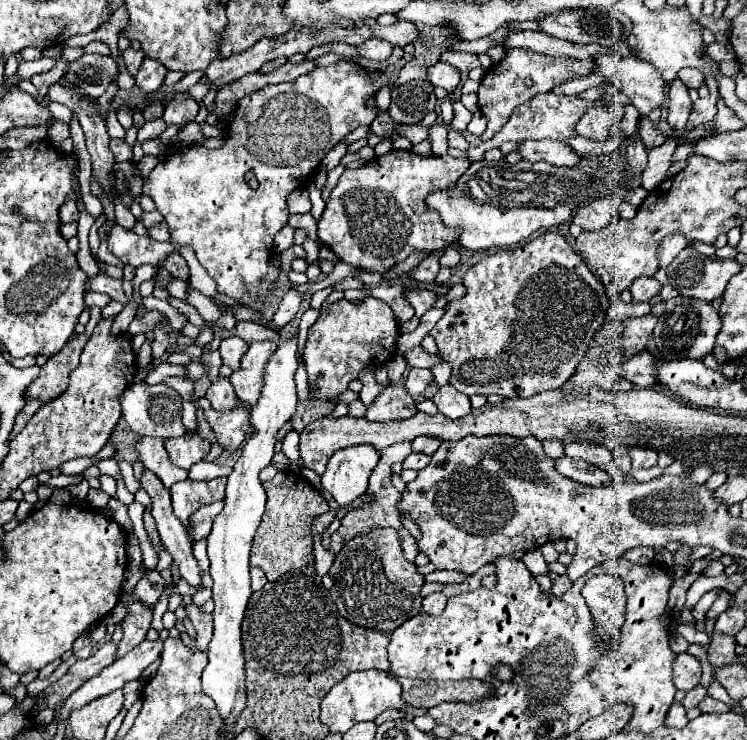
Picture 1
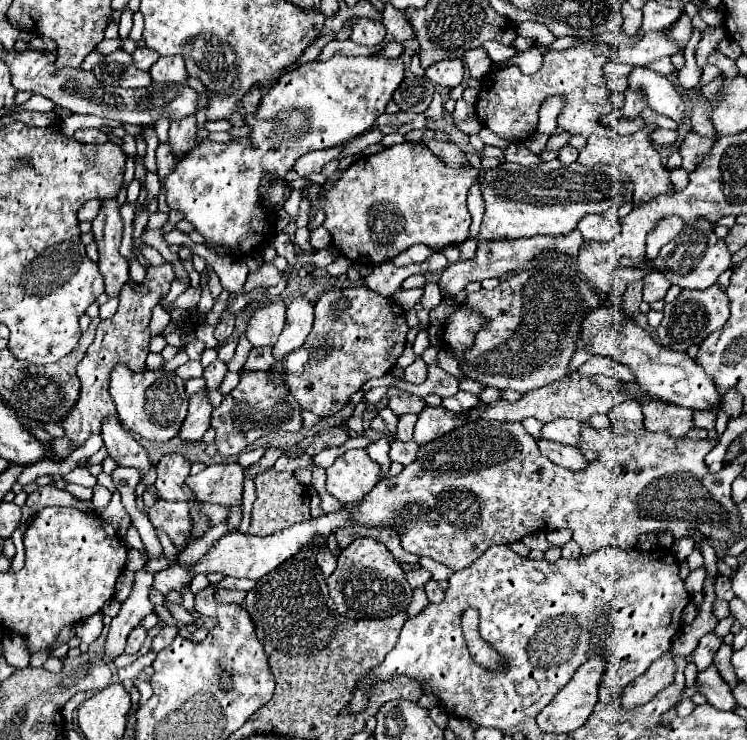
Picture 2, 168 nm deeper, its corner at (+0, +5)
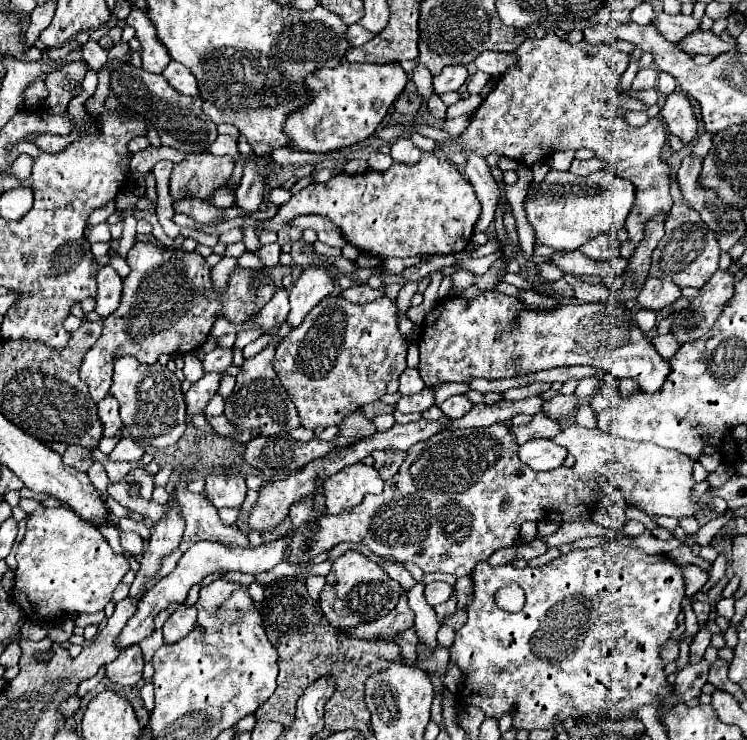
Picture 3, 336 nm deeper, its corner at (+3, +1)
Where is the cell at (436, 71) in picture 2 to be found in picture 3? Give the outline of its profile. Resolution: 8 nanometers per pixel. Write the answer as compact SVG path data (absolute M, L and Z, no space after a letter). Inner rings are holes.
M446 67L434 77L434 91L440 95L444 91L458 91L468 79L466 67Z

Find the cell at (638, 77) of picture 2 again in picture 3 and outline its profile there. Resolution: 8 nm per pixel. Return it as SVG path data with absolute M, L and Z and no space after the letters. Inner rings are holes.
M672 93L666 97L660 117L666 121L666 129L670 135L676 135L684 145L688 145L698 131L698 119L686 95Z

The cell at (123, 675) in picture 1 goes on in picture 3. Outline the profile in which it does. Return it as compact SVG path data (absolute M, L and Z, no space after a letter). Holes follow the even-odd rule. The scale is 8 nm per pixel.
M180 603L180 607L168 617L164 625L164 639L166 643L176 643L182 637L186 637L196 623L196 607L190 607L186 603Z

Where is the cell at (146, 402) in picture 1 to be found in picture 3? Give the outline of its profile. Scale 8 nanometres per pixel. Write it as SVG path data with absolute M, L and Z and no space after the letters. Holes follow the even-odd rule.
M120 357L114 361L114 379L110 393L120 403L120 417L126 427L134 425L132 437L142 447L168 447L174 445L186 429L186 405L180 391L180 381L166 365L142 365L134 357Z

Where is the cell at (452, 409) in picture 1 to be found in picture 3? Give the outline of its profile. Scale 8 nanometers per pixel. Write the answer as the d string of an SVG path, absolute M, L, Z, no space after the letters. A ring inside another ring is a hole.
M452 395L446 401L442 401L438 407L442 409L442 413L446 413L446 417L458 419L472 409L472 401L466 395Z

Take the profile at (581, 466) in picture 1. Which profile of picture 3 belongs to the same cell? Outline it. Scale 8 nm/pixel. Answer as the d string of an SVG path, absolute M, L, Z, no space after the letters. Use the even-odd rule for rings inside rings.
M538 439L528 441L518 447L518 457L522 463L536 471L548 471L562 467L568 451L560 445L556 445L552 439Z

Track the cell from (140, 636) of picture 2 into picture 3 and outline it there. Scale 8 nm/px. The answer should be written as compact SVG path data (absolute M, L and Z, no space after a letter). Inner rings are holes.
M132 645L132 649L124 649L118 659L106 665L106 677L116 683L116 685L136 685L138 679L142 677L142 651L138 645Z

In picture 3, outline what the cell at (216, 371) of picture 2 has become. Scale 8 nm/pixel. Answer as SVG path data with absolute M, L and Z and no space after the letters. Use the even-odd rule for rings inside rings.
M216 347L210 353L206 353L204 357L204 371L218 371L224 373L230 365L232 365L232 349L224 349L224 347Z

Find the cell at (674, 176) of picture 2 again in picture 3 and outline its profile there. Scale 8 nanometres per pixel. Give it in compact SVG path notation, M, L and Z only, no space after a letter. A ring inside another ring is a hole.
M686 201L672 205L664 223L664 231L664 237L658 241L658 247L652 253L650 277L672 281L678 287L700 289L718 271L720 247L714 231L706 229L700 215L694 209L690 209Z

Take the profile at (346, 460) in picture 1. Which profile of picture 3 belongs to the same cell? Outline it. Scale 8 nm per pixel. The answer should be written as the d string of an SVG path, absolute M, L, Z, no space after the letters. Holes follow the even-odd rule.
M354 463L326 481L326 509L340 515L362 503L366 493L382 493L384 481L378 471L364 463Z

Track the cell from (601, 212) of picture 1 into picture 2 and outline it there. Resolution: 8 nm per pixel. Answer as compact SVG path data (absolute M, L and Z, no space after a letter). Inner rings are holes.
M609 209L605 213L591 213L589 217L583 217L579 221L577 229L589 241L601 241L601 243L611 241L621 229L617 209Z

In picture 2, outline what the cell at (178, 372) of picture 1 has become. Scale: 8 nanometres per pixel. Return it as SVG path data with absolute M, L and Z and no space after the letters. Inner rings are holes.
M189 360L177 368L175 374L184 381L188 381L191 378L199 378L203 375L203 365L201 365L200 360Z

